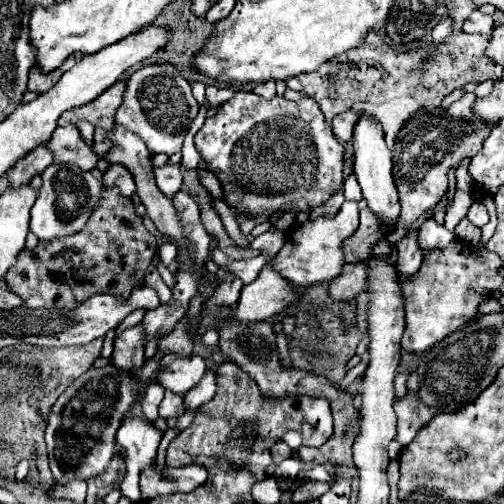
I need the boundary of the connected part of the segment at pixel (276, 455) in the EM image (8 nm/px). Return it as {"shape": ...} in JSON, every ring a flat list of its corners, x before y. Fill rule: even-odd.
{"shape":[[276,441,274,443,274,447,272,447,272,459,274,459,274,463,278,465,284,457,290,457,292,455,292,451,290,451,290,447,284,443,284,441]]}

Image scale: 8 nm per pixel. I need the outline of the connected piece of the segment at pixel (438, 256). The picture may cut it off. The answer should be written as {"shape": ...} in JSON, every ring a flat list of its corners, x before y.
{"shape":[[454,241,448,249,438,249,426,253,426,259,420,267,420,273,408,285,402,285,404,311,406,311,406,331,402,337,402,349,408,353,424,353,434,347,438,341,454,333,460,325,470,321,476,315,478,305,484,297,500,289,502,277,498,277,498,267,502,267,500,257,494,253,482,251,484,261,476,261,470,247]]}

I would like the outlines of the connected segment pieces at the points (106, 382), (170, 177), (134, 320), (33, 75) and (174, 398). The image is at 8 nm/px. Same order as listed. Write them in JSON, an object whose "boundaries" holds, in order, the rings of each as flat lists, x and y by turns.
{"boundaries":[[[184,317,176,329,158,343,158,353,144,361,136,379,128,371,120,371,114,365,104,365,100,369,88,369,80,375,68,389,58,397,52,405,48,415,48,429,46,429,46,445,50,455,50,469,56,483,66,485,70,481,88,481,90,477,98,477,106,471,108,463,116,453,116,429,120,427,120,417,130,411,132,403,138,401,140,391,144,389,144,381,148,381,160,365,160,359,166,353,190,355,192,353,192,339,188,337,190,319]],[[166,165,166,167,160,167,160,169,154,169,154,177,156,177,156,185,158,189,168,197,172,199,180,187,182,187,182,169,180,165]],[[137,309,136,311,132,312,124,321,118,326,116,329,116,336,121,334,123,331,125,331,128,328,131,328,132,326,135,326,139,324,144,315,146,313,146,309]],[[68,57,58,69,50,71,50,73,42,73,42,69,38,69,38,65,34,65,30,69,30,81,28,81,28,89,36,91,36,93,46,93,50,87,54,87,58,83,58,79,76,65,74,57]],[[166,391,164,401,160,403,158,411,160,411,160,417,164,417,164,419,170,419,170,417,176,419,184,413,184,401,182,401,180,395,176,395,172,391]]]}

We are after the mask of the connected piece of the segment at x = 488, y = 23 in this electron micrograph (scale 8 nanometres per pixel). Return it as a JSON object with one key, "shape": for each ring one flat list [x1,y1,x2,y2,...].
{"shape":[[478,9,466,19,464,23,464,33,478,33,478,35,490,35,494,27,494,21,490,15,480,13]]}

